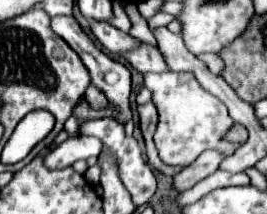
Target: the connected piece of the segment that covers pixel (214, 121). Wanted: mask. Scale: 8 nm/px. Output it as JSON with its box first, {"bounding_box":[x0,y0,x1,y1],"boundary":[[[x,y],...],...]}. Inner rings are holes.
{"bounding_box":[145,73,239,165],"boundary":[[[145,73],[145,87],[153,93],[153,105],[159,111],[159,123],[155,131],[155,147],[159,157],[167,165],[191,165],[205,149],[215,149],[223,157],[233,155],[239,149],[239,143],[227,141],[225,135],[233,127],[227,105],[215,95],[207,93],[193,73]]]}

